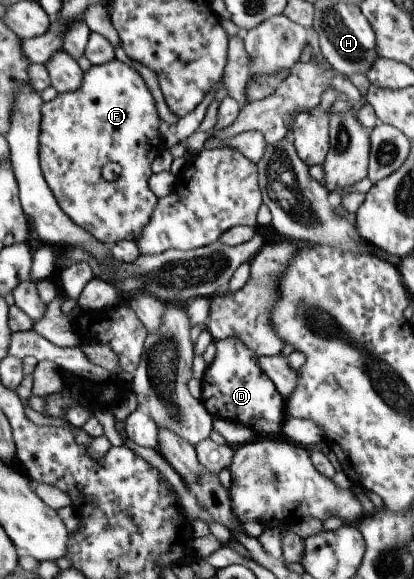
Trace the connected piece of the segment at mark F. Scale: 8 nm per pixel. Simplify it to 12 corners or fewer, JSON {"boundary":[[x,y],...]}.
{"boundary":[[116,59],[40,108],[57,206],[109,248],[137,240],[167,149]]}

